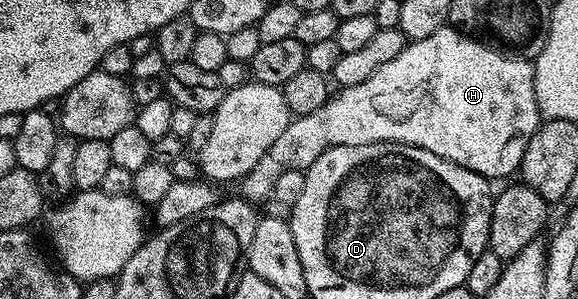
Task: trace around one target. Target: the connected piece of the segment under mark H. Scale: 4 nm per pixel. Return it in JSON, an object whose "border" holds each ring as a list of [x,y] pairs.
{"border":[[[452,28],[435,32],[435,36],[427,36],[427,40],[409,42],[403,48],[403,52],[399,52],[399,56],[395,56],[395,60],[390,60],[388,64],[383,64],[383,68],[377,69],[376,72],[371,72],[371,76],[367,76],[367,80],[363,80],[363,84],[351,84],[350,86],[340,87],[336,92],[330,93],[327,104],[323,104],[323,108],[317,109],[316,112],[307,112],[307,116],[294,117],[287,124],[285,131],[280,134],[279,140],[275,140],[275,144],[271,144],[271,148],[267,152],[263,152],[262,158],[259,159],[259,164],[255,164],[255,168],[251,168],[251,172],[245,175],[243,181],[240,183],[240,186],[242,185],[242,191],[240,190],[240,193],[250,203],[264,203],[266,200],[273,198],[273,189],[279,180],[279,176],[283,176],[283,172],[306,171],[311,164],[315,164],[315,160],[319,160],[319,156],[323,156],[323,152],[327,152],[331,148],[354,146],[355,144],[375,144],[376,142],[398,142],[399,144],[407,144],[415,148],[423,148],[427,152],[435,152],[435,156],[439,156],[443,160],[451,160],[455,164],[459,164],[476,174],[482,174],[483,177],[490,180],[505,178],[508,174],[516,175],[521,168],[523,152],[527,152],[527,144],[531,140],[531,136],[543,121],[543,115],[537,109],[537,97],[535,96],[535,84],[533,83],[533,67],[534,63],[532,61],[510,56]]]}

